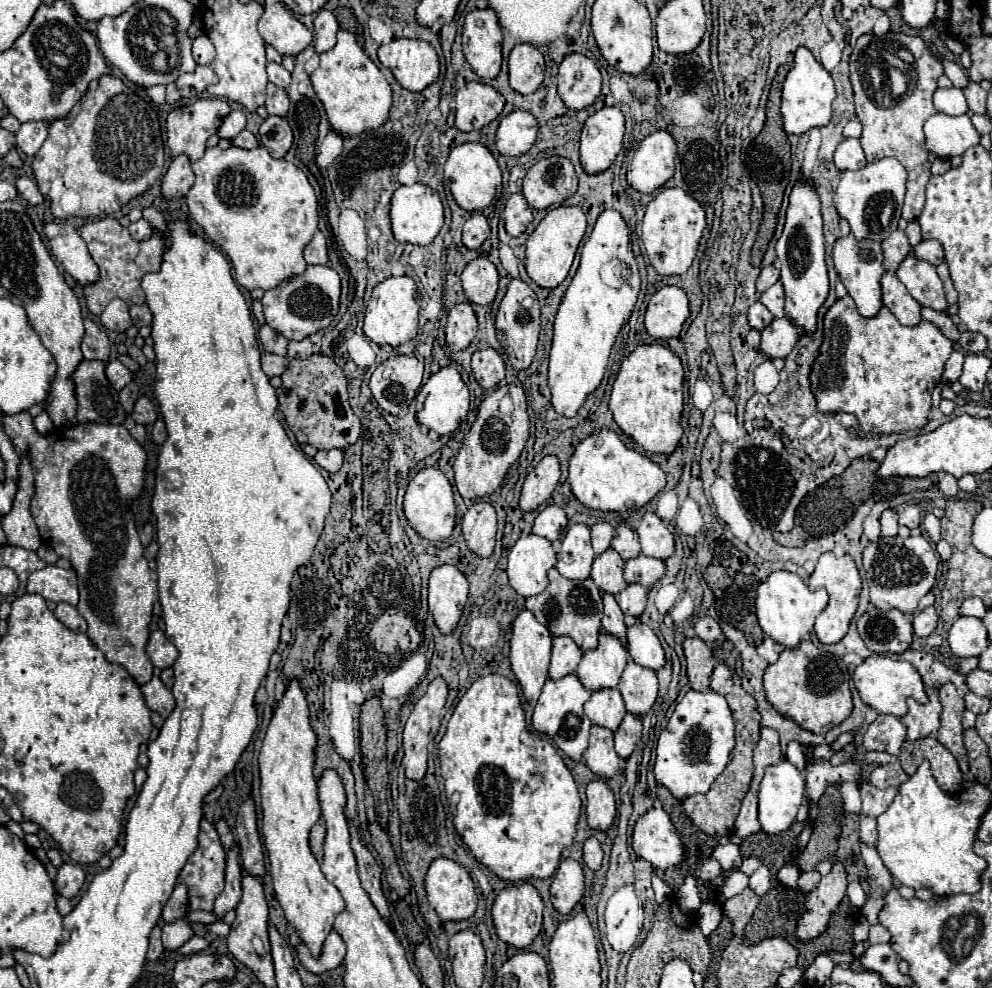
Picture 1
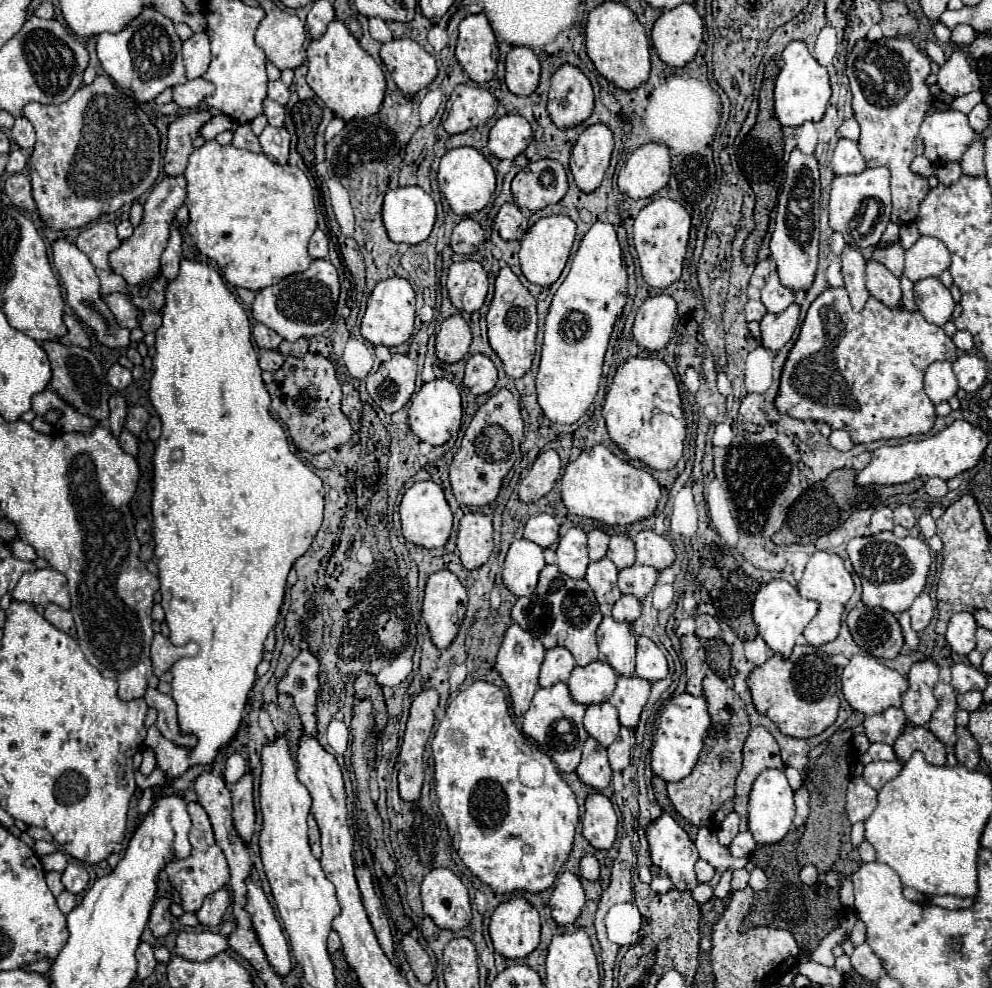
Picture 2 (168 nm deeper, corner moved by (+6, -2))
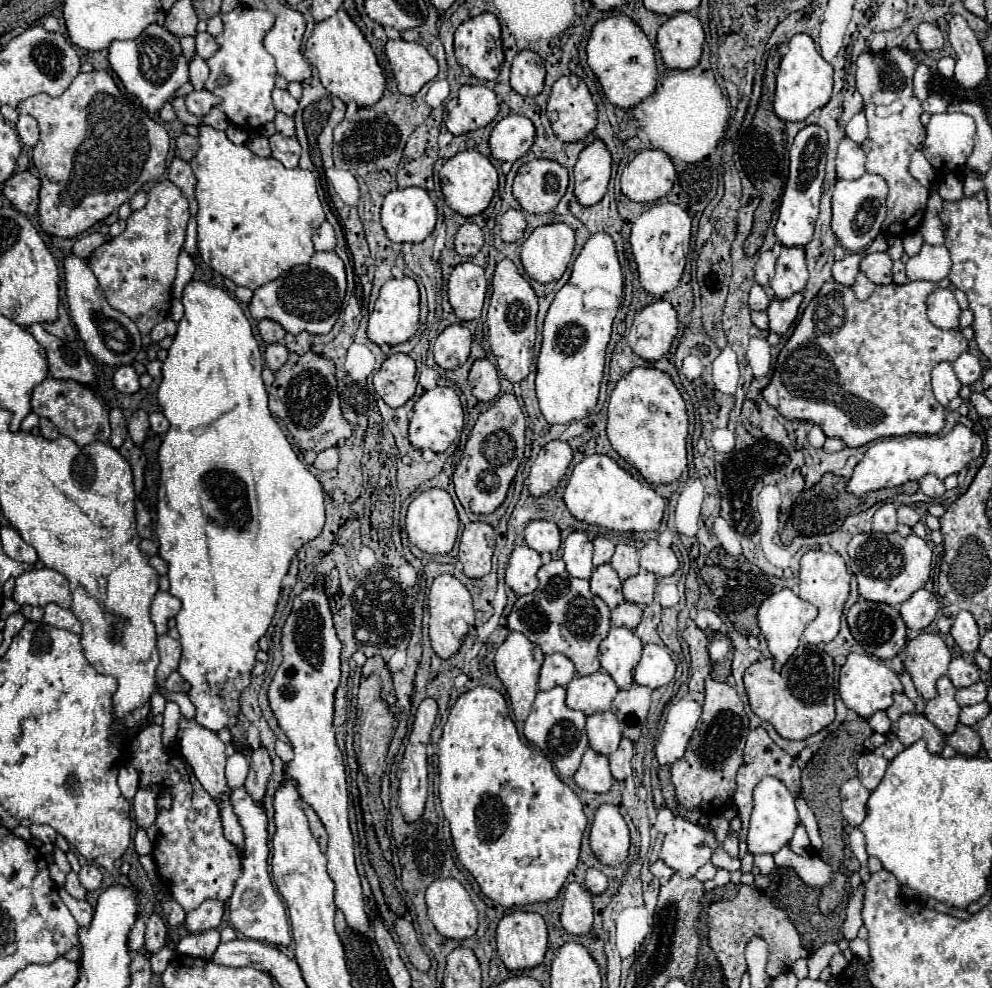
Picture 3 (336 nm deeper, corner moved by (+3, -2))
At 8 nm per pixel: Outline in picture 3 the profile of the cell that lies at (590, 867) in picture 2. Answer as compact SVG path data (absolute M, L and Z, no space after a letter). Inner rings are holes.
M588 869L586 871L586 887L592 891L592 893L596 893L596 895L600 895L600 893L604 893L606 891L606 877L604 877L604 873L602 871L598 871L598 869Z

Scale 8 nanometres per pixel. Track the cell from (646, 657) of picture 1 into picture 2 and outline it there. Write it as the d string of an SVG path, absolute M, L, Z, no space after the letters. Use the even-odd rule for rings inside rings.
M647 637L637 639L637 677L647 681L665 679L669 673L663 651Z

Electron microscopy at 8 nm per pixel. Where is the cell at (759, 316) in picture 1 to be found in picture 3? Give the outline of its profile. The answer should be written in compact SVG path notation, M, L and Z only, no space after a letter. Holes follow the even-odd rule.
M754 285L750 289L750 301L748 301L748 305L750 305L750 311L766 311L768 305L770 305L770 295L766 293L764 287Z

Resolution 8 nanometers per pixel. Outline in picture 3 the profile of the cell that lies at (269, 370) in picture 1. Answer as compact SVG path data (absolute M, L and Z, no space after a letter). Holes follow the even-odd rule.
M268 345L264 353L264 363L270 371L278 371L288 361L288 349L284 345Z

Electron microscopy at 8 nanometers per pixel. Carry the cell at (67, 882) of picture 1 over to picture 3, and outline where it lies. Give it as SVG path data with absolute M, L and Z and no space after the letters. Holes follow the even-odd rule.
M84 865L84 867L80 869L80 873L78 873L78 879L80 879L80 883L82 883L82 887L84 887L86 891L94 891L94 889L98 889L100 883L102 883L102 873L98 871L96 865Z

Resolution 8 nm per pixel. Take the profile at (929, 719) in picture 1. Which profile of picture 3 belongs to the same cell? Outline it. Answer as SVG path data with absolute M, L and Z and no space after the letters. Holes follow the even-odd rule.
M920 633L908 641L904 655L904 667L912 675L918 695L928 703L938 695L936 681L948 671L950 651L940 635Z

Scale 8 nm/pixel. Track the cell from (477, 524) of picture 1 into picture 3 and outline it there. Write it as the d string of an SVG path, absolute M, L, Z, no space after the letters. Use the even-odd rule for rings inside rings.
M472 521L464 527L458 559L468 577L478 579L490 573L494 543L496 543L496 533L492 525L482 521Z

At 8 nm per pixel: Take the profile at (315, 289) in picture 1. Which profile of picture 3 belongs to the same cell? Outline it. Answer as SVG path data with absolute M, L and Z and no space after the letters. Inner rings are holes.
M332 251L316 253L310 259L310 263L292 267L278 279L266 283L264 287L258 287L248 307L250 315L256 321L272 319L292 335L298 335L302 331L308 331L312 335L326 335L330 333L340 315L344 291L346 291L346 273L342 259Z

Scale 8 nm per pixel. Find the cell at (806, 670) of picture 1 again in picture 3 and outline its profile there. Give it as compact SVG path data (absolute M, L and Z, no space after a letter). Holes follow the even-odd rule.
M802 643L782 671L774 671L774 659L756 661L746 669L744 685L752 711L772 723L784 739L806 739L834 721L834 661L816 645Z

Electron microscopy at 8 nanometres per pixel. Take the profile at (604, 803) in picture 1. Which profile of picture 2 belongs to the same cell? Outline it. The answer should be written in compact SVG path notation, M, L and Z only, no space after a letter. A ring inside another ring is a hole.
M593 793L585 801L583 837L601 851L609 851L617 841L617 815L611 801L601 793Z

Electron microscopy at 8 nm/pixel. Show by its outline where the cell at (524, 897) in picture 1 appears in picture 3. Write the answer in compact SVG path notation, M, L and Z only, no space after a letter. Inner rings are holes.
M512 911L504 915L496 929L496 945L498 957L510 971L540 965L548 945L542 915L534 911Z

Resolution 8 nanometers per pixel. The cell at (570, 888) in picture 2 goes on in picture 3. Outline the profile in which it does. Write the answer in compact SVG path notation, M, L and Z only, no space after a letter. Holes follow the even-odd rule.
M574 881L566 885L560 921L562 927L572 935L584 935L592 927L592 897Z

